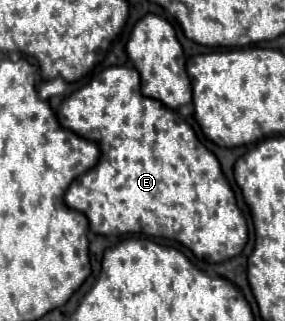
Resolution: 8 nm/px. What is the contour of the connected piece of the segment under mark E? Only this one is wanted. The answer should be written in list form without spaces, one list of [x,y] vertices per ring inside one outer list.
[[[107,67],[107,69],[101,71],[91,83],[87,83],[87,85],[81,87],[79,91],[71,93],[71,95],[63,101],[61,109],[57,111],[57,117],[59,117],[59,121],[61,121],[63,127],[69,127],[69,129],[75,131],[77,135],[83,135],[83,137],[87,137],[87,139],[97,141],[99,147],[101,147],[101,159],[99,159],[99,163],[97,163],[91,171],[87,171],[87,173],[81,175],[79,179],[75,179],[75,181],[71,183],[69,191],[67,191],[67,195],[65,195],[65,203],[67,203],[71,209],[77,209],[77,211],[81,211],[81,213],[87,215],[93,233],[99,233],[99,235],[125,235],[125,233],[139,233],[139,229],[141,229],[143,233],[153,235],[153,237],[167,237],[167,239],[179,241],[179,243],[183,243],[185,247],[189,247],[189,249],[195,253],[195,257],[199,257],[199,259],[205,259],[205,257],[207,257],[207,261],[213,259],[213,263],[223,261],[225,257],[235,257],[235,255],[239,255],[239,253],[243,251],[243,247],[245,247],[245,243],[247,243],[249,229],[247,229],[247,221],[245,221],[245,217],[243,217],[243,211],[241,211],[239,205],[237,205],[235,193],[233,193],[229,181],[225,179],[225,175],[223,175],[223,171],[221,171],[221,163],[219,163],[217,157],[199,141],[195,129],[193,129],[183,117],[179,117],[179,113],[175,113],[173,109],[165,107],[161,101],[151,99],[151,97],[145,97],[145,95],[141,93],[141,77],[139,77],[137,69],[133,69],[133,67]]]

